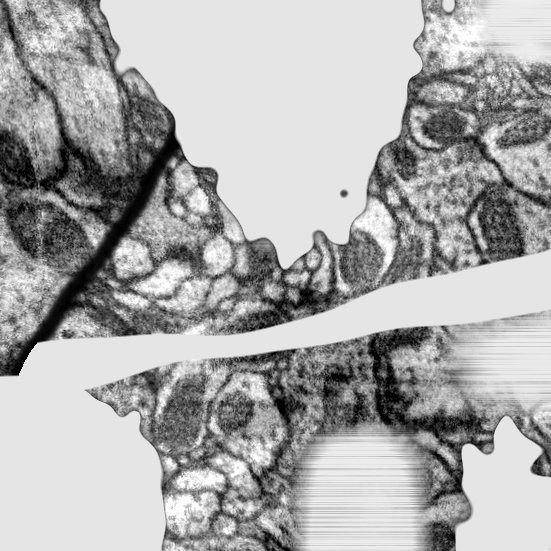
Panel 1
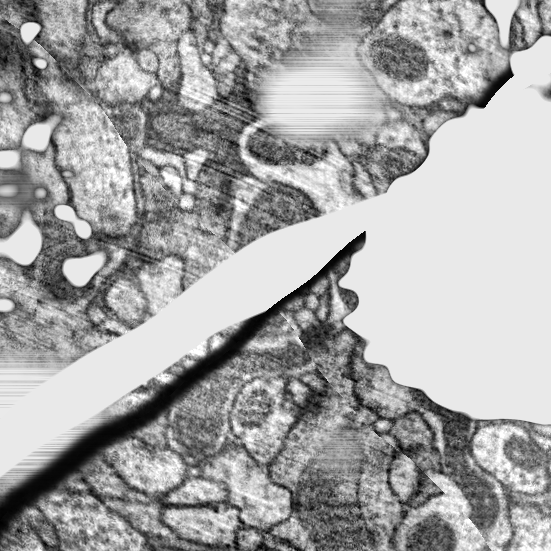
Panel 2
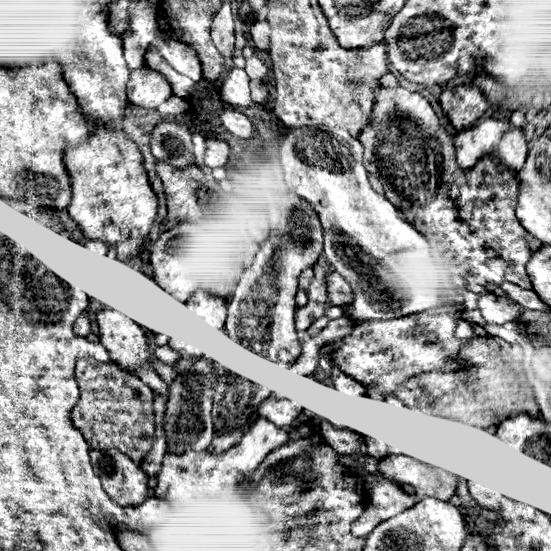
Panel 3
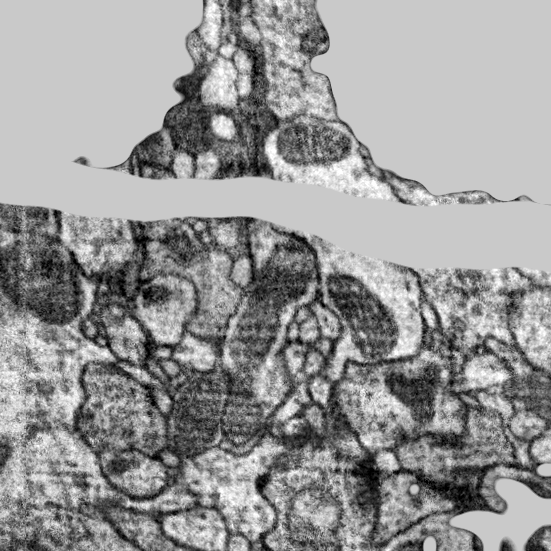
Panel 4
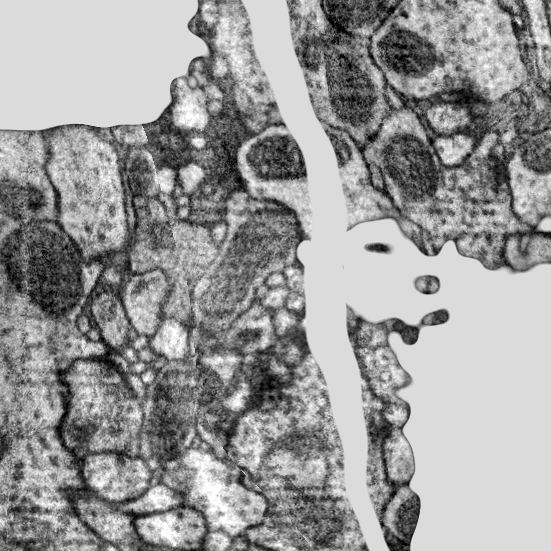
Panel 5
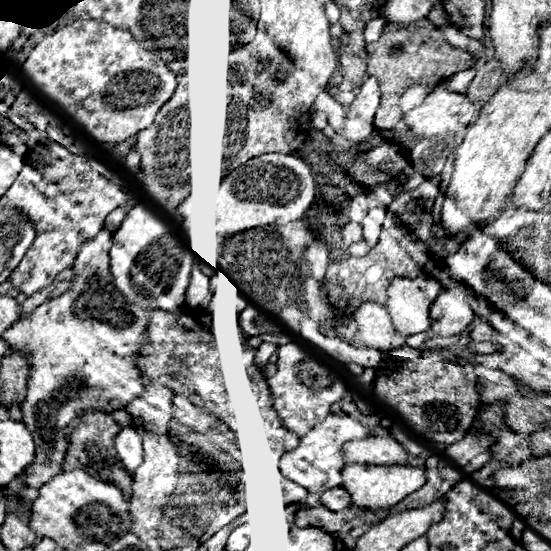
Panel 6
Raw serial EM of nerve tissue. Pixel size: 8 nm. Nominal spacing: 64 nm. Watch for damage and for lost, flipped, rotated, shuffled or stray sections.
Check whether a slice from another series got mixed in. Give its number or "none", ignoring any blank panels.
none

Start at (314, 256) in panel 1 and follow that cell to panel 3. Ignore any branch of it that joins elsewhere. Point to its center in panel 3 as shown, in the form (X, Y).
(339, 291)

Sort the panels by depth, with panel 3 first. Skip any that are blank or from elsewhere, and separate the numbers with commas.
3, 4, 5, 2, 6, 1

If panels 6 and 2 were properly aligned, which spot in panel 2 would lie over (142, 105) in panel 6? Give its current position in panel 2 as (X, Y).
(388, 72)

